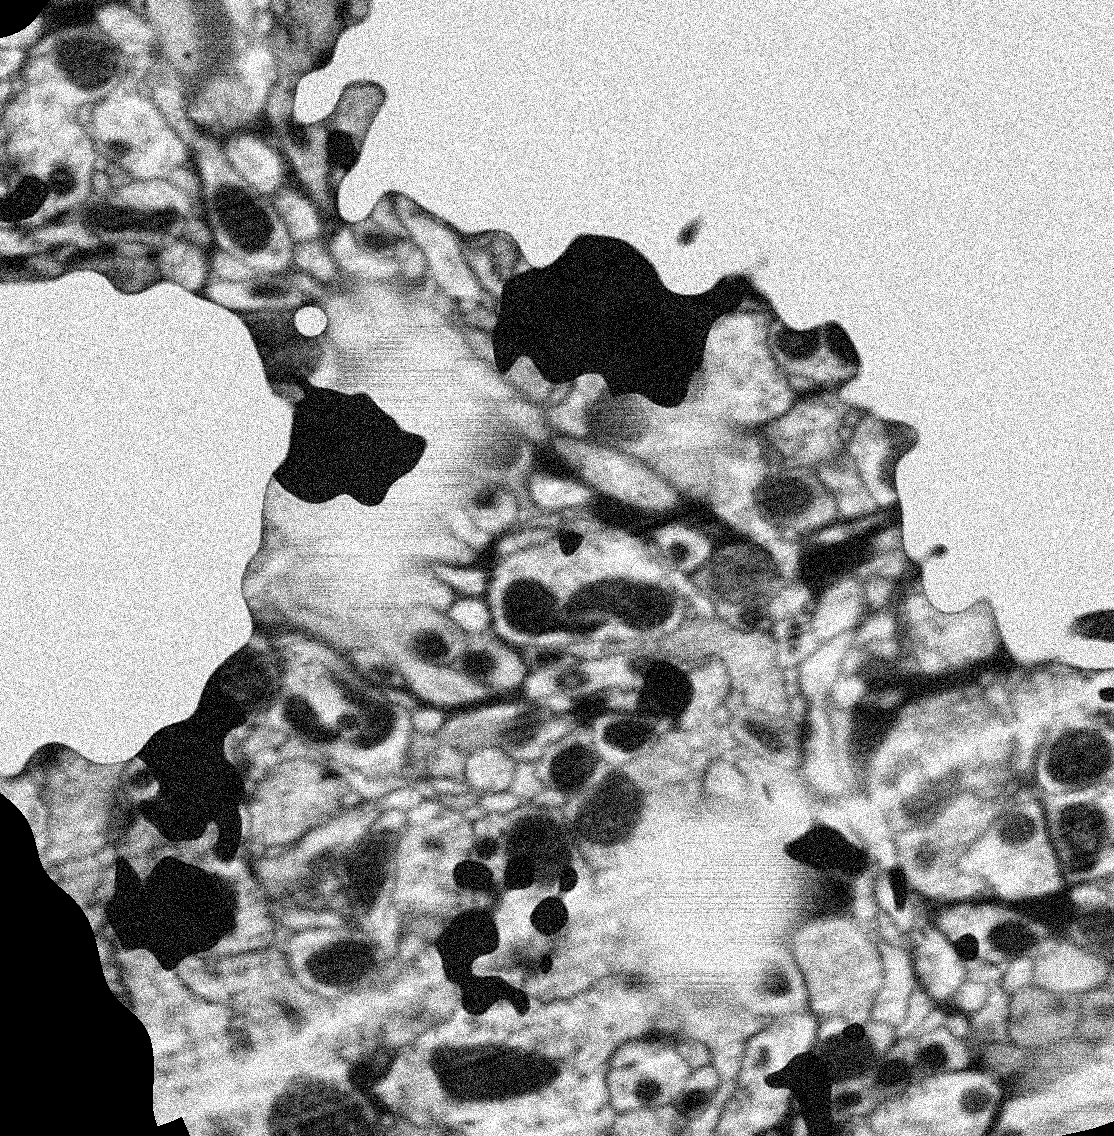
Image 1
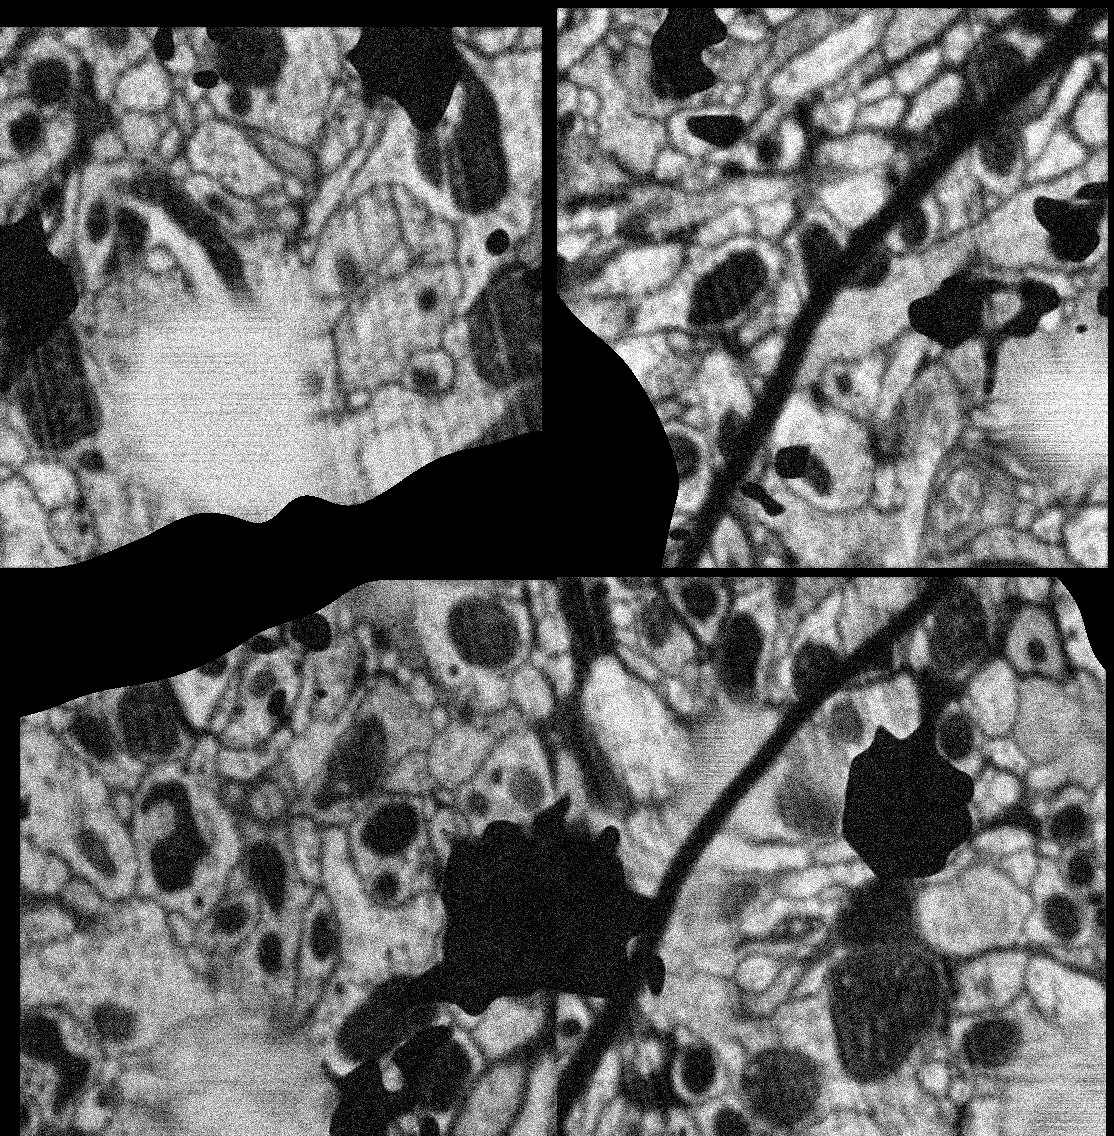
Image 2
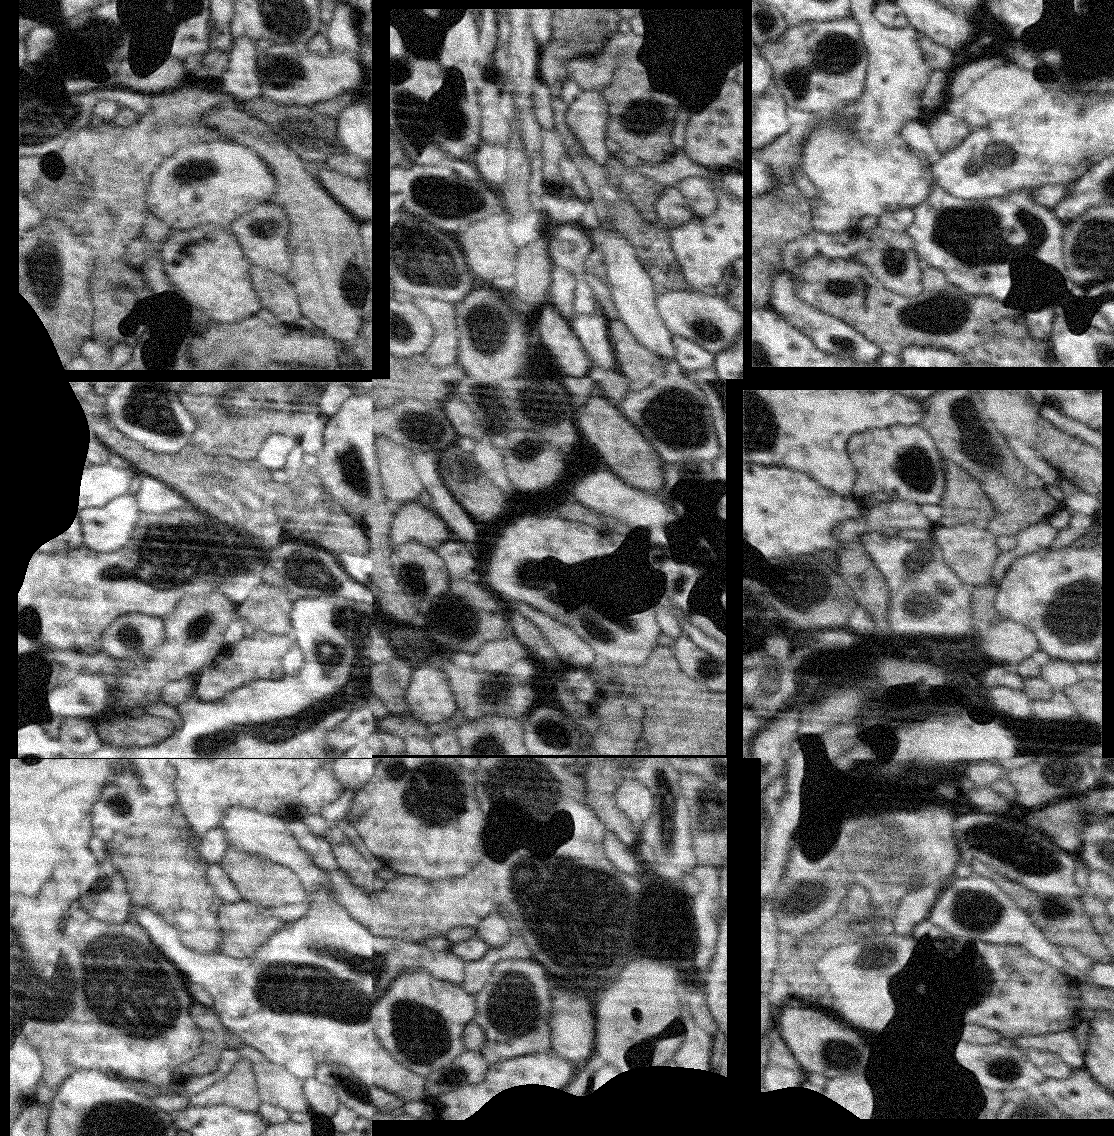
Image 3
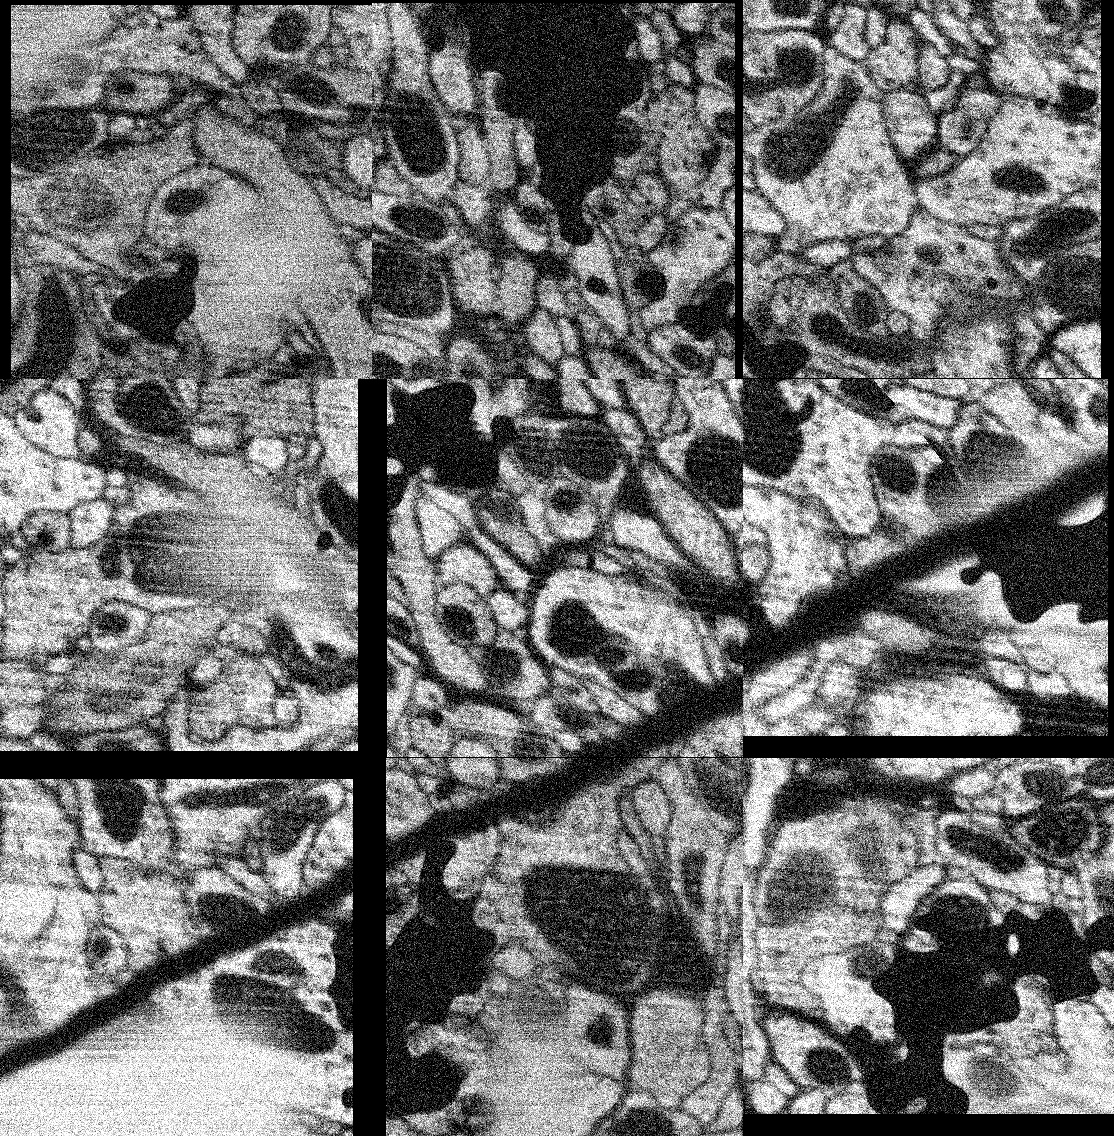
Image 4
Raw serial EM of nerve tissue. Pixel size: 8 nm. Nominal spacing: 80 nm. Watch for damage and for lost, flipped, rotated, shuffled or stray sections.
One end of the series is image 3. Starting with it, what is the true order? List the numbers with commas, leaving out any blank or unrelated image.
3, 2, 4, 1

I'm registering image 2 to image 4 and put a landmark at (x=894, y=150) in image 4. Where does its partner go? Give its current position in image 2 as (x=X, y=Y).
(x=84, y=925)

